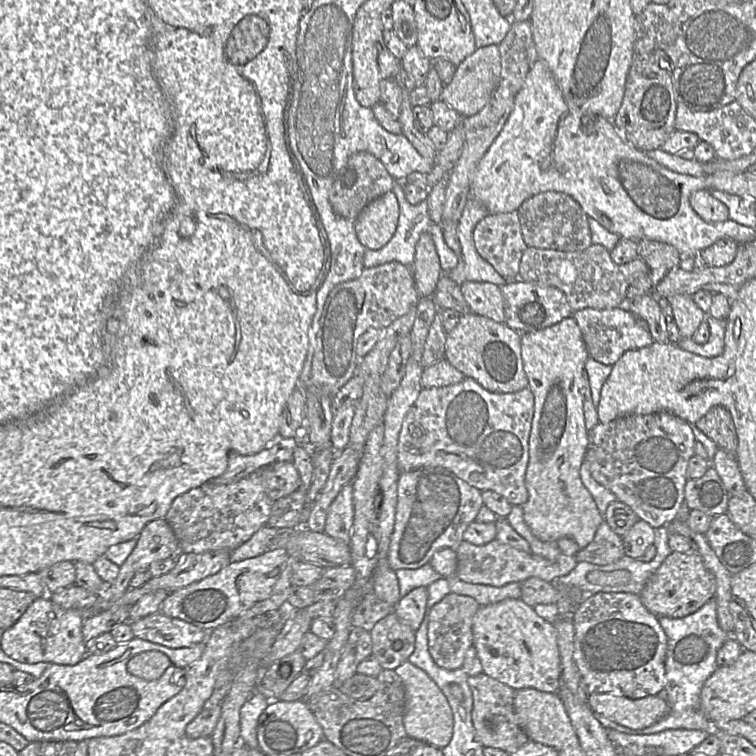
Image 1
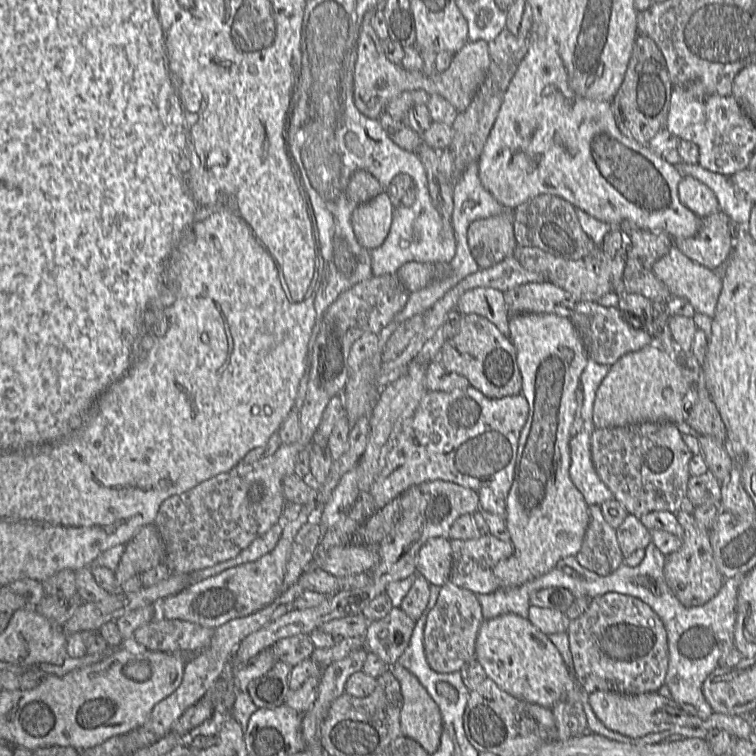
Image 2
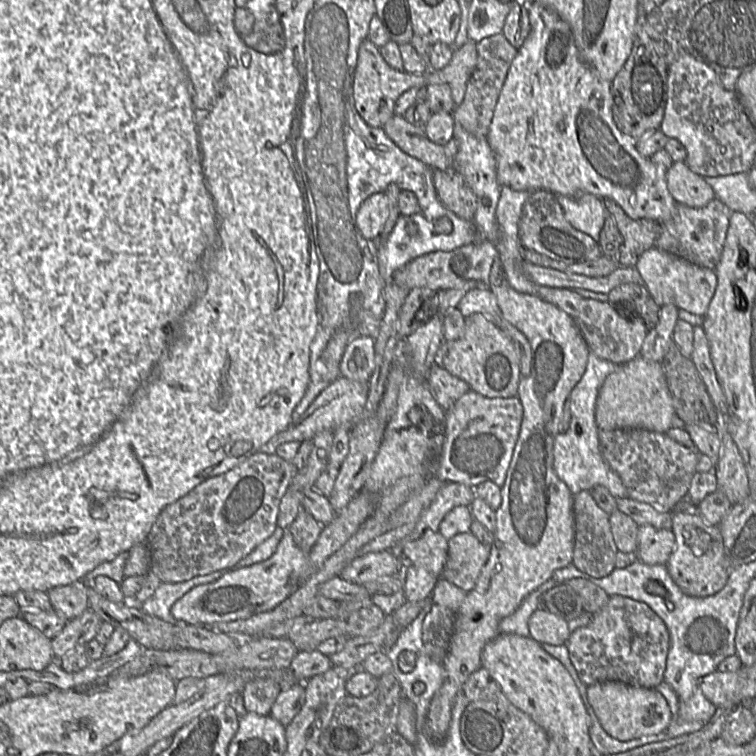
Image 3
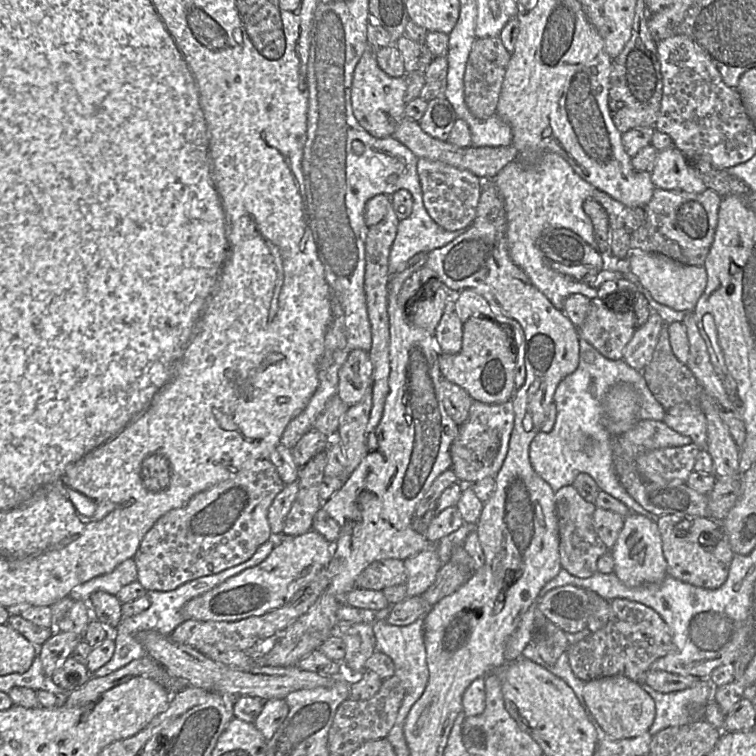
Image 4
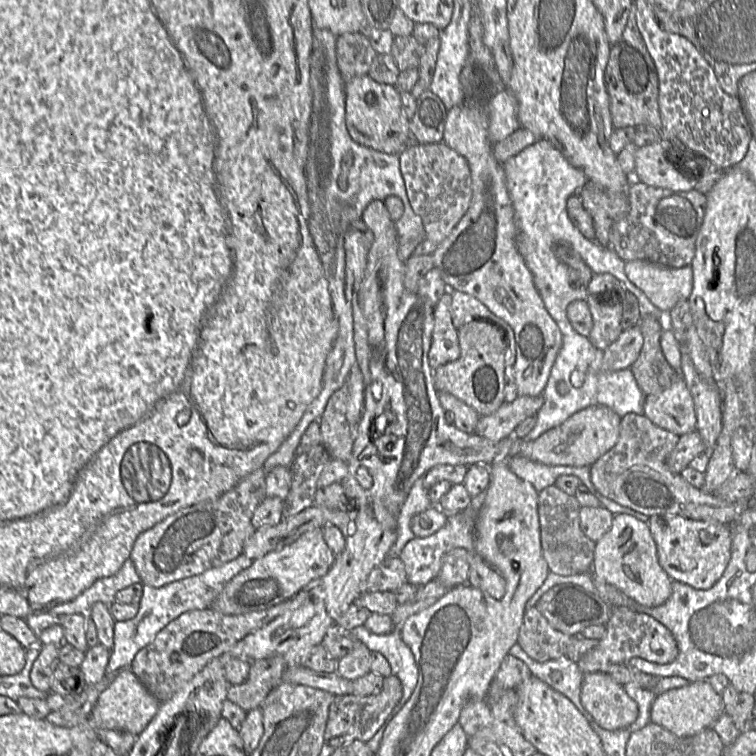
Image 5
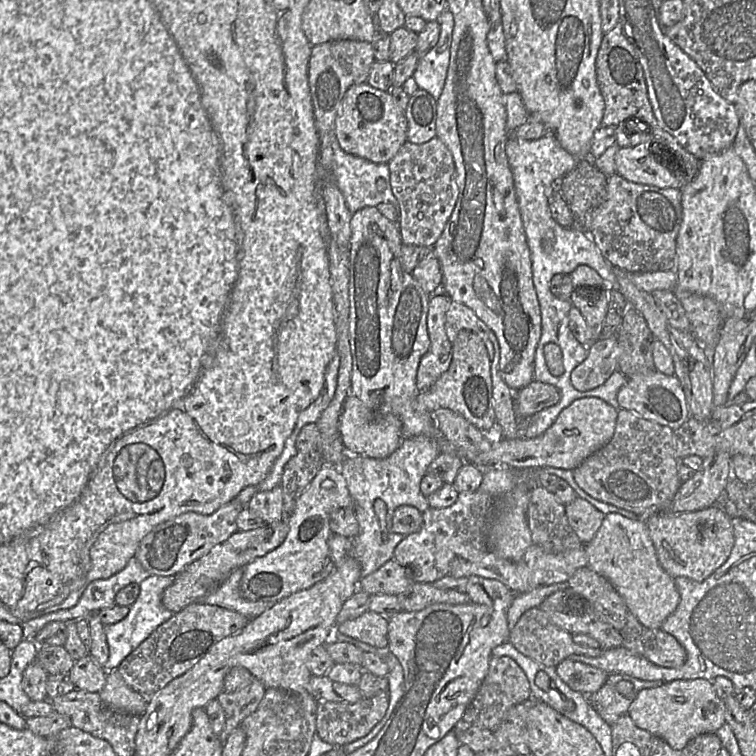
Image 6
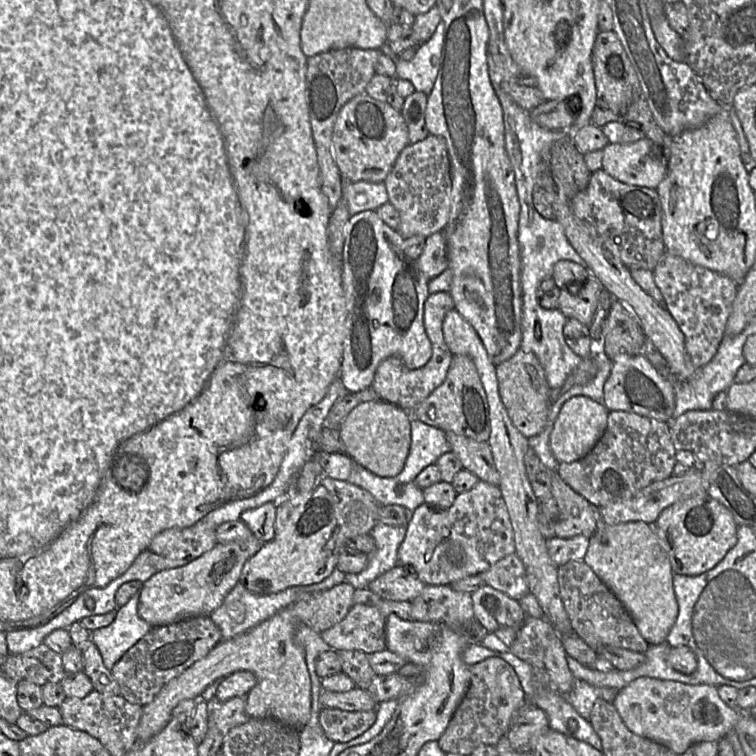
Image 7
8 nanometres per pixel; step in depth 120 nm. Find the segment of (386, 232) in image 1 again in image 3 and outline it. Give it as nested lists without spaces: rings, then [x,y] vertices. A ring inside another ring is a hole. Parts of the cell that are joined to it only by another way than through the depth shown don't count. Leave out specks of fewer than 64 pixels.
[[[385,192],[375,193],[360,206],[356,222],[361,234],[368,240],[378,241],[389,216],[389,199]]]

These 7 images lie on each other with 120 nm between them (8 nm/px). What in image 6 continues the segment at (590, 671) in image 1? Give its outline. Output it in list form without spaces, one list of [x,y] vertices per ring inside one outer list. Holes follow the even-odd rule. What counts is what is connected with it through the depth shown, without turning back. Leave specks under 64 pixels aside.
[[[661,627],[645,628],[638,637],[633,639],[623,638],[622,646],[662,667],[677,668],[687,659],[687,652],[681,643]]]

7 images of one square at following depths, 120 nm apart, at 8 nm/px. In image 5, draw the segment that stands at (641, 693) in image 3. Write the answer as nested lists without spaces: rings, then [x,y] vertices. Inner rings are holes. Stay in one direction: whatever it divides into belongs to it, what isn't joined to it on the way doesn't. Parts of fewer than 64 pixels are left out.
[[[604,672],[584,675],[580,700],[583,707],[603,729],[615,731],[630,726],[638,717],[638,705],[629,697],[622,684]]]

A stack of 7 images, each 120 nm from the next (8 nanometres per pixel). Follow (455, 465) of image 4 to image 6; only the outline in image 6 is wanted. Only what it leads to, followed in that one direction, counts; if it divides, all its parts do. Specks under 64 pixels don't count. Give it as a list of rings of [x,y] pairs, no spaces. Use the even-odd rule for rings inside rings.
[[[536,380],[514,392],[514,412],[517,417],[531,417],[560,400],[557,387]]]

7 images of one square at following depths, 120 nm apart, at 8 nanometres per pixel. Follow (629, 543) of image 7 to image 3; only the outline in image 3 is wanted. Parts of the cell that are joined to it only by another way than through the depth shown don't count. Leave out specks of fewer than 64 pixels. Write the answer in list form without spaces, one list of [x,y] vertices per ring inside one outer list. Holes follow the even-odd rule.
[[[641,525],[637,534],[637,559],[648,565],[666,565],[675,548],[675,535],[671,530]]]

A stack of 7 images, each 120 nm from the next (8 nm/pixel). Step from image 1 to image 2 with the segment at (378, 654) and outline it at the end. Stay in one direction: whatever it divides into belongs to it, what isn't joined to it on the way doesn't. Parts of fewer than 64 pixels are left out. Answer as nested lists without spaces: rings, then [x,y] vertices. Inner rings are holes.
[[[393,607],[387,616],[369,624],[365,647],[389,667],[394,666],[409,645],[415,624],[400,607]]]

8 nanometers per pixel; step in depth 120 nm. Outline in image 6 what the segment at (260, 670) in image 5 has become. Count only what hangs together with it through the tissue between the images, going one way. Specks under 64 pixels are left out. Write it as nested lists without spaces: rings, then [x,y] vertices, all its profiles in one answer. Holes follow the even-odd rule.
[[[253,678],[245,687],[233,693],[222,691],[216,698],[225,713],[223,730],[218,734],[224,743],[227,736],[242,720],[251,715],[260,704],[266,693],[266,687],[259,680]]]

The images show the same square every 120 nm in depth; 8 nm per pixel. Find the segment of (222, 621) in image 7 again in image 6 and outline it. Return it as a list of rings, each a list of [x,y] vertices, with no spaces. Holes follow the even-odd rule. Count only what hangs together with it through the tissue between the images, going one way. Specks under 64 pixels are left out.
[[[244,568],[232,571],[223,582],[200,603],[218,606],[238,612],[249,619],[254,619],[264,613],[275,603],[254,602],[242,597],[240,582]]]

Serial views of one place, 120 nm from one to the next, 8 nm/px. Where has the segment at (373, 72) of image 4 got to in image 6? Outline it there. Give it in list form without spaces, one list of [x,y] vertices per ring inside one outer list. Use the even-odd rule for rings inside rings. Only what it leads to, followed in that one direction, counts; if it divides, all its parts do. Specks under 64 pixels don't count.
[[[368,82],[351,86],[342,99],[342,104],[335,120],[335,135],[340,147],[349,154],[382,164],[389,163],[402,145],[407,141],[407,119],[395,103],[389,91],[382,91]]]

